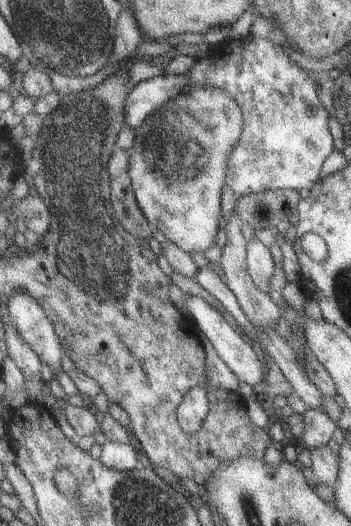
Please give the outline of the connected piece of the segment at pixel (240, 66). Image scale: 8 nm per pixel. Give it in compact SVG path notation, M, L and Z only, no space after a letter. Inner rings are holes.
M250 33L244 38L228 39L223 44L213 47L204 58L195 59L188 74L174 76L162 72L161 75L145 79L134 85L124 97L124 126L135 129L150 113L173 99L186 87L200 85L227 92L236 101L241 110L243 125L240 136L233 144L225 162L225 185L239 197L258 192L301 188L310 189L322 167L322 163L334 150L333 138L328 128L329 114L320 104L316 90L318 85L311 76L284 54L282 46L262 38L253 38Z

